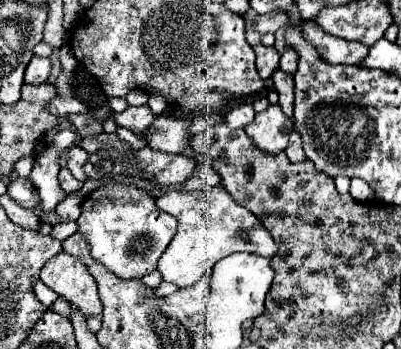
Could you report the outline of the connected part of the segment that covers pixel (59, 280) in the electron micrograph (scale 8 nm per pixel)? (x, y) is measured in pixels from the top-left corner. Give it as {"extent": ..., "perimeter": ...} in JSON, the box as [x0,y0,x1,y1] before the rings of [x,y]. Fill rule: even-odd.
{"extent":[40,251,102,317],"perimeter":[[[62,251],[42,267],[40,281],[58,293],[58,297],[72,303],[84,317],[100,315],[102,305],[96,281],[76,257]]]}

